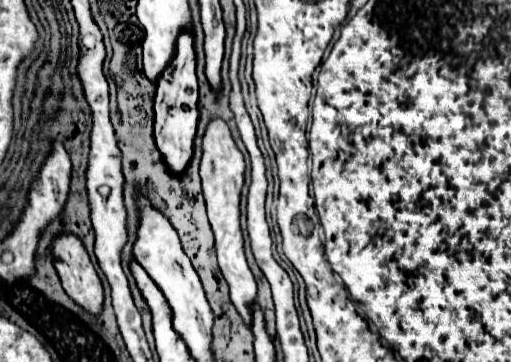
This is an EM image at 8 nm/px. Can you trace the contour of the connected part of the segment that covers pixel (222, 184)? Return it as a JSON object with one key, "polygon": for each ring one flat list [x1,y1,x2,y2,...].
{"polygon":[[216,117,208,123,202,139,202,161,200,161,202,193,208,207,208,219,216,235,216,253,220,269,230,285,230,299,244,323,250,327,250,301,256,299,256,281,244,255,244,239,240,231,240,189,244,183,244,157,238,151,228,125]]}

